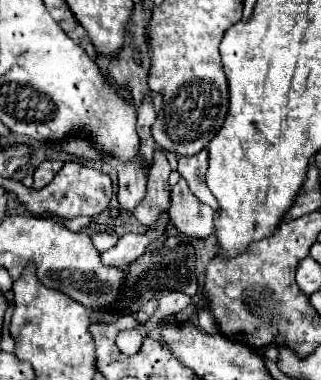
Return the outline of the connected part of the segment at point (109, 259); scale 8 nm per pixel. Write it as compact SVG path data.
M161 211L157 223L151 225L147 229L147 233L127 233L127 235L123 235L113 249L101 253L101 261L105 265L113 265L113 267L125 269L133 261L137 261L143 255L143 251L147 251L147 247L153 241L157 241L157 239L161 239L165 235L167 225L169 225L169 213Z

